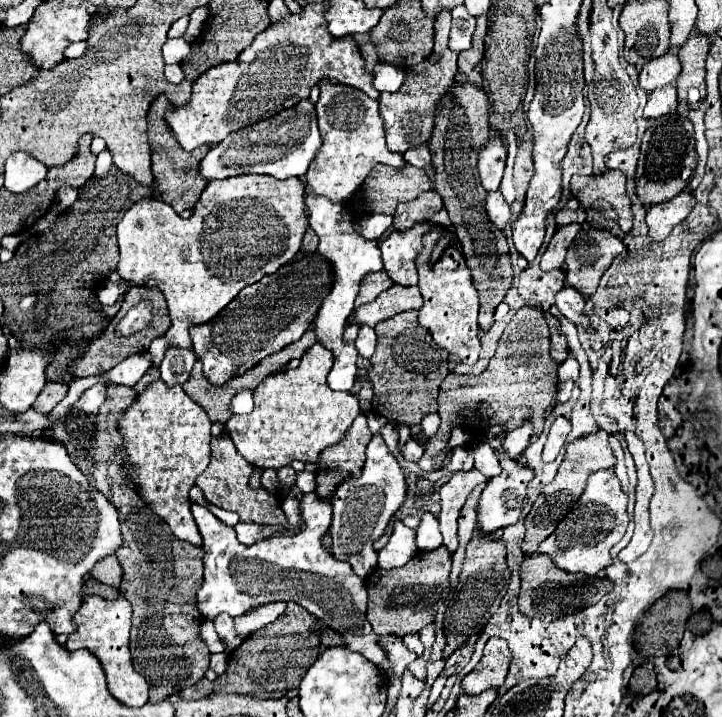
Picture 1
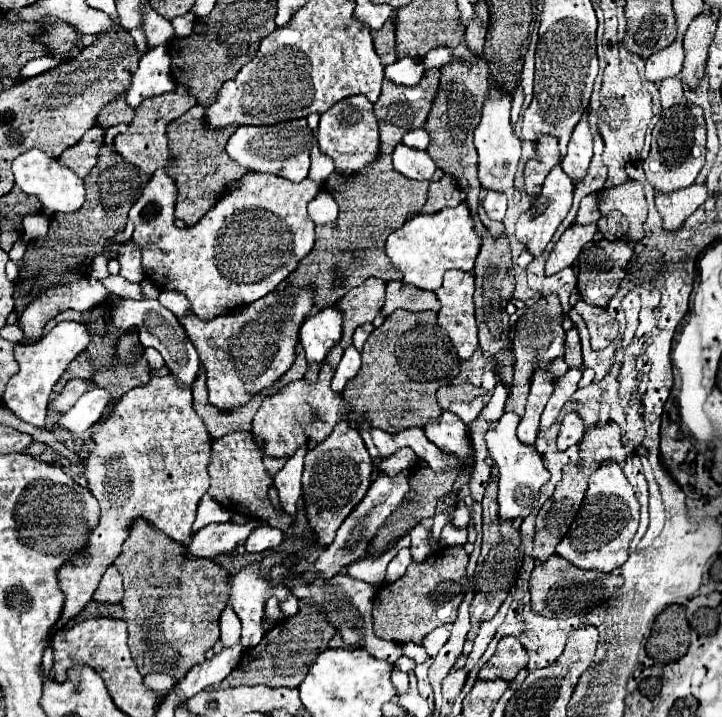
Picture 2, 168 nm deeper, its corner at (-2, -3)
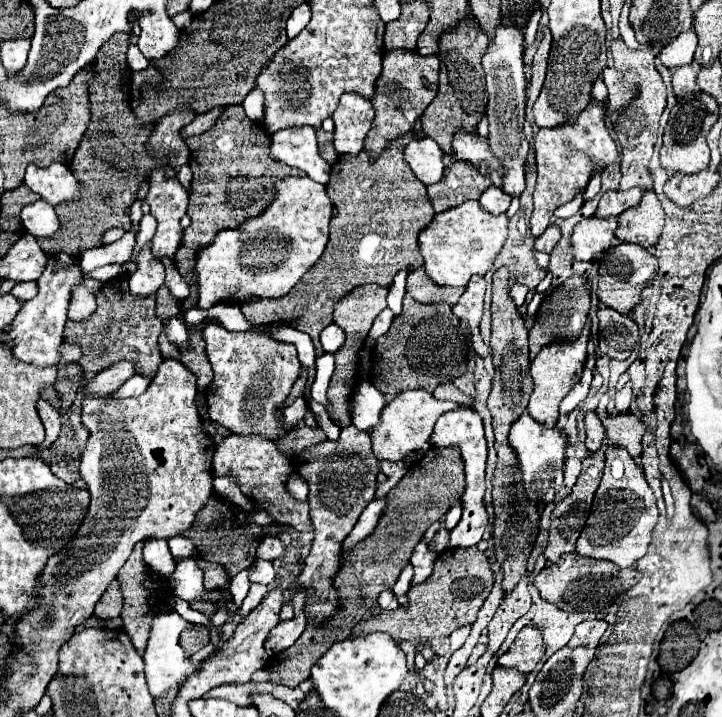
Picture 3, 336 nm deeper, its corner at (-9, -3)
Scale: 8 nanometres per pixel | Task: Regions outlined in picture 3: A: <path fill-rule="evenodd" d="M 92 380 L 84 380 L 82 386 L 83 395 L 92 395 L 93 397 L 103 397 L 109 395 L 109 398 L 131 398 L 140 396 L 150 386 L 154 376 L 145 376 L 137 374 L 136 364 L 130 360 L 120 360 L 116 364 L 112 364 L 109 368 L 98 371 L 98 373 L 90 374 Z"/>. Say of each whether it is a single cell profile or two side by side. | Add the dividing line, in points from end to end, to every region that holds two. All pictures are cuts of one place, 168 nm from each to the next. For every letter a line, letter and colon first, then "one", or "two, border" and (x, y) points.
A: two, border (136, 374), (122, 384), (109, 395)

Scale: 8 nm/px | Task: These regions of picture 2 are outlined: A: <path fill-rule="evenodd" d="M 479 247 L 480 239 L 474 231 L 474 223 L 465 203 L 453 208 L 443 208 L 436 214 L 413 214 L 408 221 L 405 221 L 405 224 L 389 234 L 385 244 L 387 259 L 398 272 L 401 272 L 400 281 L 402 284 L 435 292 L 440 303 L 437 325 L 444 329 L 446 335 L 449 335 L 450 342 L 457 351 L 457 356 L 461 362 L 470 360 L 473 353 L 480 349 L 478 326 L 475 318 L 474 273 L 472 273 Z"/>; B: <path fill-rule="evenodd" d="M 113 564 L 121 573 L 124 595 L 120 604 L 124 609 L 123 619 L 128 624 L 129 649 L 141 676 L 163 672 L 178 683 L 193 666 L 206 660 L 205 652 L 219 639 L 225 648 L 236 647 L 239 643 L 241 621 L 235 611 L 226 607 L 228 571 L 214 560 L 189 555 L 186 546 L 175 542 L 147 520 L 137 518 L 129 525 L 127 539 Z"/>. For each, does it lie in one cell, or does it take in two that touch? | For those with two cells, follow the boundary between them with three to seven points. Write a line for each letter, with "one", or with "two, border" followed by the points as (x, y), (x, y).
A: two, border (471, 271), (462, 271), (455, 268), (448, 269), (443, 275), (440, 286), (434, 291)
B: two, border (226, 607), (220, 613), (217, 620), (220, 638)

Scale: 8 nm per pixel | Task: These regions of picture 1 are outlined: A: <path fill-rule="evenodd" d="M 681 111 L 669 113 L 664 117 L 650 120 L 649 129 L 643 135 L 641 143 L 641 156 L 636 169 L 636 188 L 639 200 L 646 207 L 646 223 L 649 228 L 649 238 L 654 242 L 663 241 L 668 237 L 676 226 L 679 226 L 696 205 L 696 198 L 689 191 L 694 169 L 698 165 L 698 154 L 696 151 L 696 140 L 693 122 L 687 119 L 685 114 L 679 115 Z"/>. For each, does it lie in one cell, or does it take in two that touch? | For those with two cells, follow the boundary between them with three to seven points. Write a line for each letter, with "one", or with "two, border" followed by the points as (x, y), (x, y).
A: two, border (688, 189), (682, 190), (667, 200), (652, 204), (647, 209)

